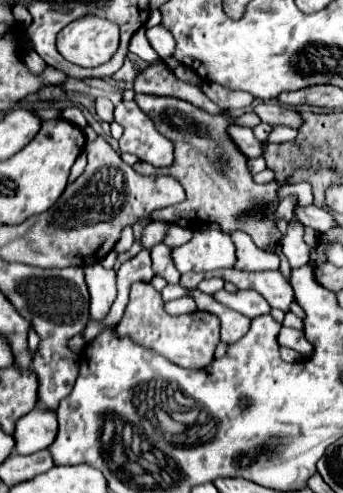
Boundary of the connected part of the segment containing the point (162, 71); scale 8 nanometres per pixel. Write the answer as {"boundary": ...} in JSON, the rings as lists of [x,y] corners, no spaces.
{"boundary":[[[155,63],[145,67],[135,77],[135,91],[147,95],[163,95],[163,97],[177,97],[183,101],[193,103],[195,107],[205,109],[207,113],[221,113],[221,109],[207,99],[207,95],[193,83],[181,81],[173,75],[173,71],[165,63]]]}

